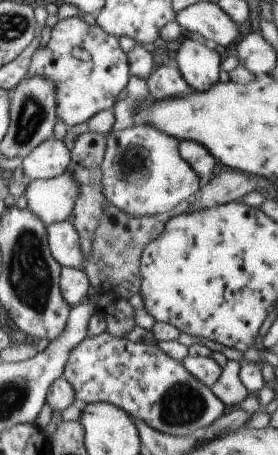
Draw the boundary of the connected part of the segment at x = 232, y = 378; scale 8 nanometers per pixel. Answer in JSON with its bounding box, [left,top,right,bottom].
[210,359,249,407]

